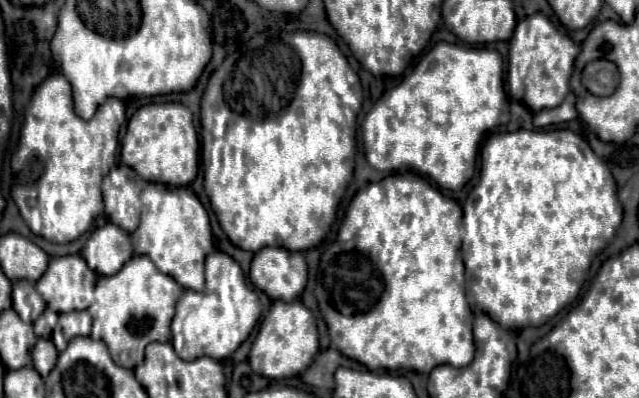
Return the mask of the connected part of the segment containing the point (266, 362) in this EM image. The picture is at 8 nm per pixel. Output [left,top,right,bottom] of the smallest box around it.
[249,301,319,379]

